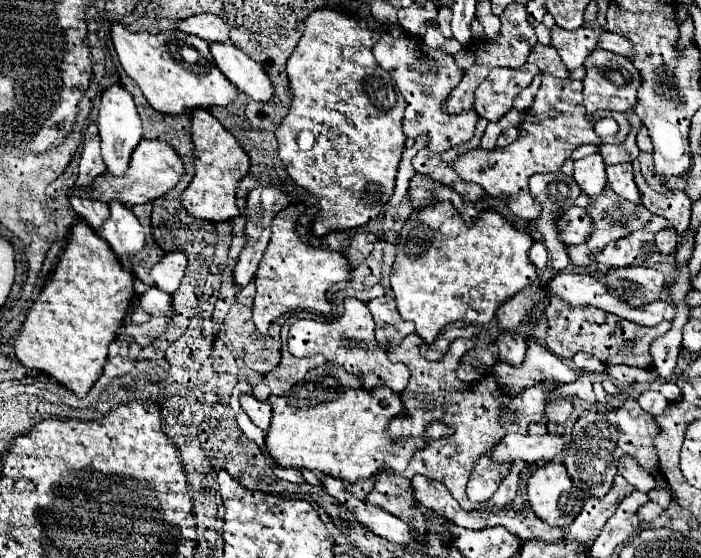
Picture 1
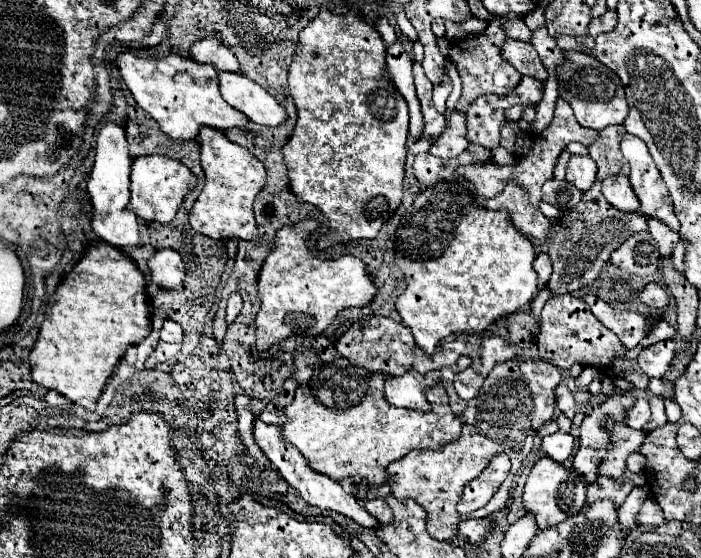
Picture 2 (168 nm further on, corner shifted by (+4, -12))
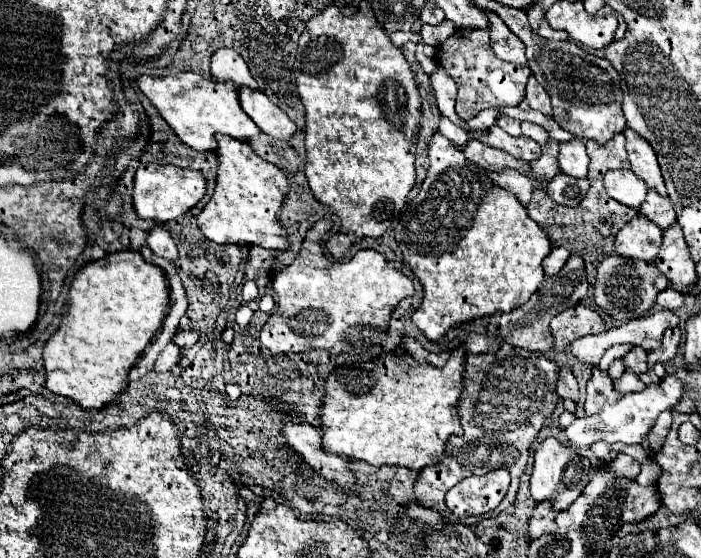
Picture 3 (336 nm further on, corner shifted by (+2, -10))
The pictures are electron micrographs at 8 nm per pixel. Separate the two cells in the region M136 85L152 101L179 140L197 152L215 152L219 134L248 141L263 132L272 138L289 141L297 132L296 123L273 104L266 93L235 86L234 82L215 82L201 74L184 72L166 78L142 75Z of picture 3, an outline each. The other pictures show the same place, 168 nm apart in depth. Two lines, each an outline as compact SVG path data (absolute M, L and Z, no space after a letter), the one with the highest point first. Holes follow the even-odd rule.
M190 72L177 73L166 78L142 75L136 81L137 88L152 101L162 119L168 127L176 133L179 140L197 150L197 152L215 152L218 149L217 135L223 134L235 140L248 141L253 136L261 133L254 121L244 112L239 98L239 87L234 82L215 82L214 79L206 79L201 74Z
M239 87L239 98L244 112L264 134L281 141L289 141L297 132L296 123L273 104L266 93Z

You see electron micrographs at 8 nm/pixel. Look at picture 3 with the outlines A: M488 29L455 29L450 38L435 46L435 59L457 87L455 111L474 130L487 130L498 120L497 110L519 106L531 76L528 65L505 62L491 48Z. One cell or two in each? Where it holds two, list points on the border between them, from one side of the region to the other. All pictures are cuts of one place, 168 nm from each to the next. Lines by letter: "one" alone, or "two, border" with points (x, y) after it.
A: two, border (497, 109), (495, 107), (481, 109), (466, 121)

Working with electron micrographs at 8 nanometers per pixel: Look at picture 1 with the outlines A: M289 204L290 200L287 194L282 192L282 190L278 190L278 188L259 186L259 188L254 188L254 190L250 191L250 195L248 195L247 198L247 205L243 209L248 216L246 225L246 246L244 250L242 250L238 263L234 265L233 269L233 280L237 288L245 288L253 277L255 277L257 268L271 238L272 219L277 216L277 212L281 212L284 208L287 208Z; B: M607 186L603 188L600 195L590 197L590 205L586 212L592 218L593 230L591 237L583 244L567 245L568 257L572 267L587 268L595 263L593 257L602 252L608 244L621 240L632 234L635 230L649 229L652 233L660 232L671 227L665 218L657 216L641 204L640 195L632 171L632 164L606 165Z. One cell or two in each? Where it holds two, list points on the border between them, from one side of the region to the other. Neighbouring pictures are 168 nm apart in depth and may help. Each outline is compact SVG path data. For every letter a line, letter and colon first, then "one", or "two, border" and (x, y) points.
A: one
B: two, border (607, 185), (622, 197), (632, 202), (640, 203)

